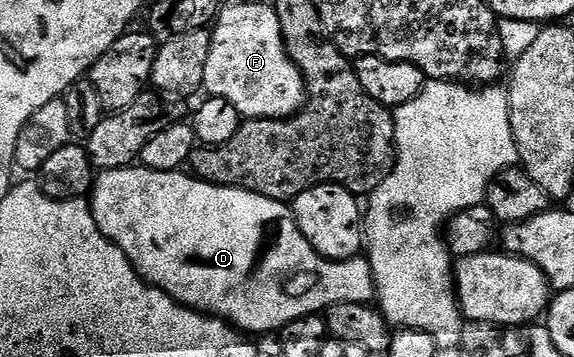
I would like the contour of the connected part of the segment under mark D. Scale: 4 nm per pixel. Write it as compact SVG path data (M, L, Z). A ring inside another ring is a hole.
M132 165L118 167L112 171L99 171L89 192L89 202L93 217L97 221L97 229L101 229L101 233L110 243L119 246L121 253L125 253L125 257L135 266L135 271L142 279L147 280L152 287L158 287L176 303L190 307L192 311L210 313L214 318L222 319L224 323L240 332L252 331L252 336L255 337L264 333L275 333L297 317L318 315L326 312L328 307L335 307L338 303L370 304L376 298L375 278L371 272L370 262L366 258L326 259L324 255L318 255L295 223L294 210L286 203L277 202L276 199L261 197L257 193L236 187L218 187L205 182L204 179L196 179L194 174L184 173L182 170L154 171L142 165Z

